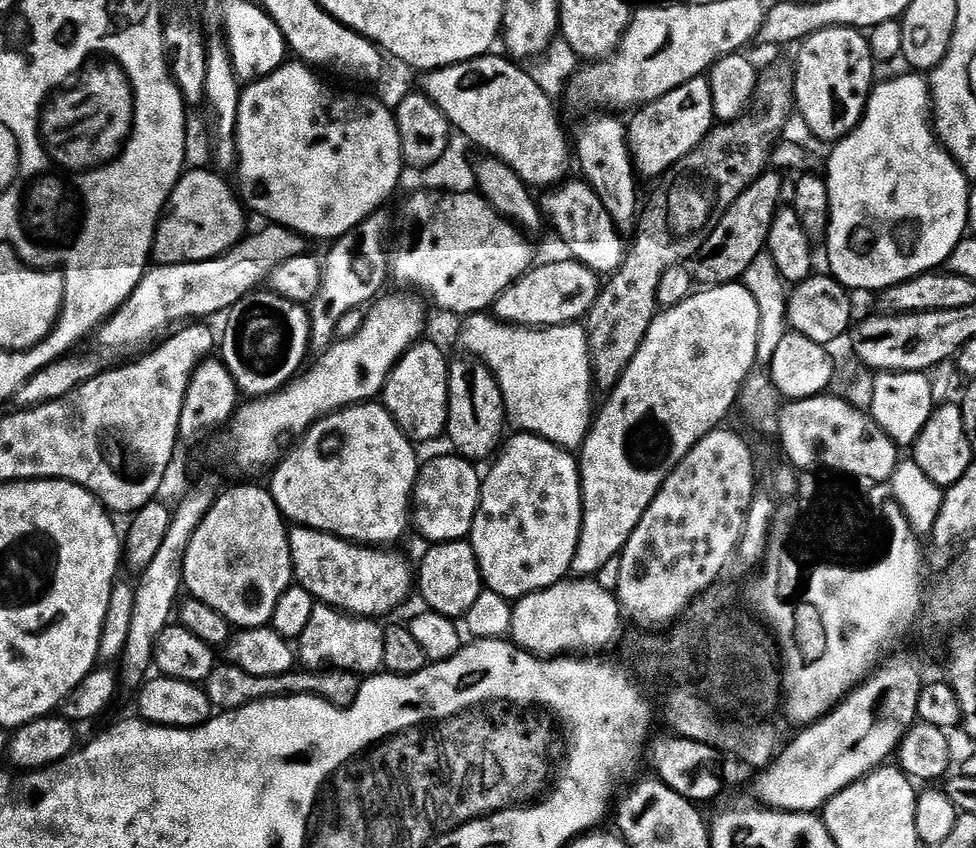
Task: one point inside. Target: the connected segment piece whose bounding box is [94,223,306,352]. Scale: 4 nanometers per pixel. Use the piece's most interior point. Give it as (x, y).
(167, 293)

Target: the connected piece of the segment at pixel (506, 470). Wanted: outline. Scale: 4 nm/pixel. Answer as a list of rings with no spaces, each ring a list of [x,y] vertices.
[[[525,431],[516,435],[520,436],[514,437],[509,444],[507,441],[499,449],[498,455],[491,461],[493,464],[488,477],[487,474],[483,477],[480,505],[470,535],[470,543],[478,558],[487,591],[509,602],[520,600],[526,594],[534,594],[538,590],[546,590],[572,572],[584,521],[584,499],[577,457],[569,449],[561,448],[542,436]]]

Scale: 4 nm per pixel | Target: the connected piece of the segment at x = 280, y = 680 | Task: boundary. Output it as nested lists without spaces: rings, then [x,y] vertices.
[[[227,662],[221,663],[209,674],[206,681],[206,691],[213,709],[231,710],[253,704],[255,700],[266,700],[270,696],[285,695],[288,682],[292,680],[290,688],[293,696],[322,696],[341,706],[347,706],[358,698],[358,690],[362,683],[361,673],[342,670],[341,668],[328,668],[327,670],[296,670],[288,676],[259,676],[250,674],[244,668]]]

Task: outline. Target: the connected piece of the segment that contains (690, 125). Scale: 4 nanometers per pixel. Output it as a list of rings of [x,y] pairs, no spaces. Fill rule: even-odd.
[[[696,76],[690,82],[670,90],[670,94],[643,105],[636,114],[637,116],[632,121],[629,119],[626,125],[632,161],[635,171],[641,177],[663,177],[671,172],[676,163],[686,158],[690,150],[702,143],[706,134],[712,131],[717,119],[712,101],[712,87],[704,76]]]

